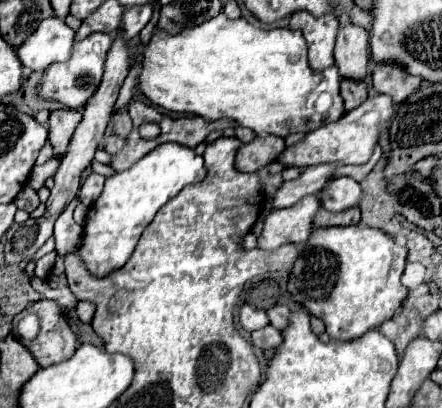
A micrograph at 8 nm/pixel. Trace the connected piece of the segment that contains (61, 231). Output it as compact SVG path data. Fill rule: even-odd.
M73 198L55 222L53 236L55 236L55 252L59 256L67 256L71 252L77 252L83 242L83 228L73 220L73 210L77 204L79 204L79 200Z

